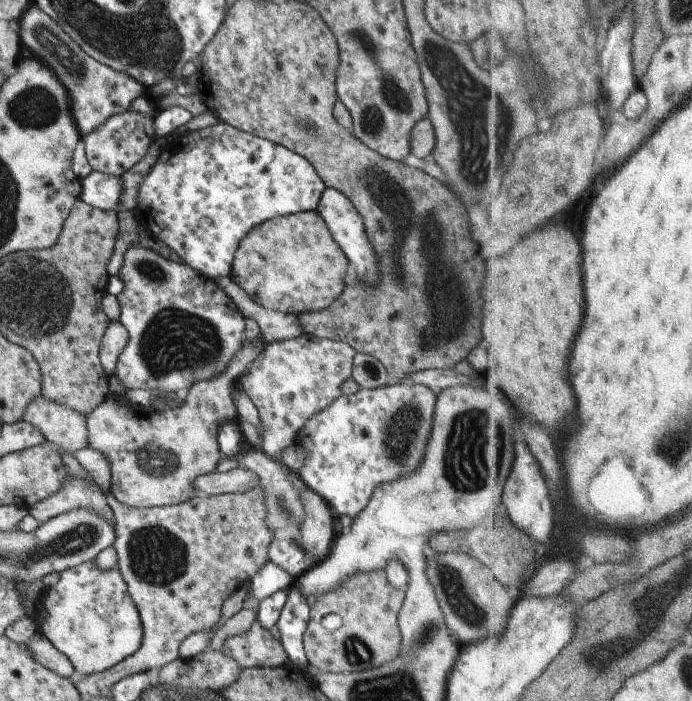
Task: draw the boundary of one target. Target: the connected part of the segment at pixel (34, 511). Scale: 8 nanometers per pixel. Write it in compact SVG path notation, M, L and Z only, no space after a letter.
M68 475L56 493L35 503L27 512L42 525L53 517L80 508L94 510L106 518L112 517L106 496L97 485L90 480L80 480Z

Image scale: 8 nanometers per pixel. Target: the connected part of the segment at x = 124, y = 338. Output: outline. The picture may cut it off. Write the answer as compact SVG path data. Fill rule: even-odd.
M118 321L109 322L109 326L101 339L99 360L108 378L115 374L117 361L128 345L129 335L126 328Z

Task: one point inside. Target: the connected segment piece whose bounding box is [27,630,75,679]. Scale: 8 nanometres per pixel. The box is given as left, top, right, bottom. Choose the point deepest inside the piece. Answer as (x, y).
(44, 652)

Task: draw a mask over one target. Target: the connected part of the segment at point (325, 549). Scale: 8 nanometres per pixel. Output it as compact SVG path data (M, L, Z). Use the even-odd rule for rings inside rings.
M299 479L297 498L303 505L304 521L297 532L300 544L310 554L314 562L320 562L328 554L336 542L332 512L326 501L316 492L307 488Z

